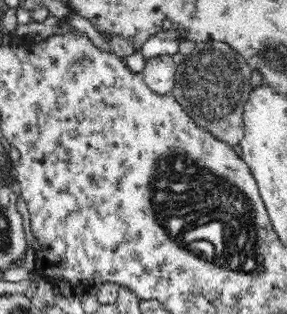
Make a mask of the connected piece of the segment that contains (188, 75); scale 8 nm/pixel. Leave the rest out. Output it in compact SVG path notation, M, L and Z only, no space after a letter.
M218 40L197 43L192 53L177 65L176 81L170 94L198 127L234 147L239 145L245 134L244 105L254 89L250 74L248 63L230 46Z

